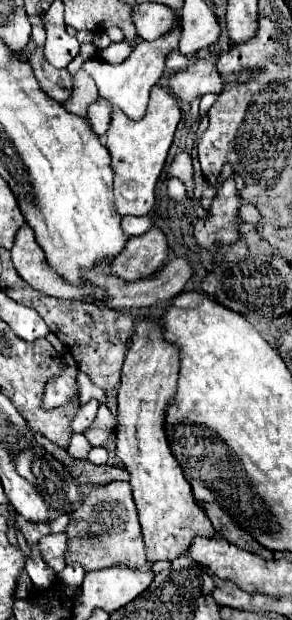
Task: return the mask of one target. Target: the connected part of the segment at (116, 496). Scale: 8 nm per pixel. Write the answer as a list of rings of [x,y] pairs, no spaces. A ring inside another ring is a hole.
[[[113,482],[93,488],[73,512],[65,532],[69,534],[67,562],[79,562],[85,570],[99,570],[113,564],[127,564],[133,568],[147,566],[143,534],[129,482]]]

